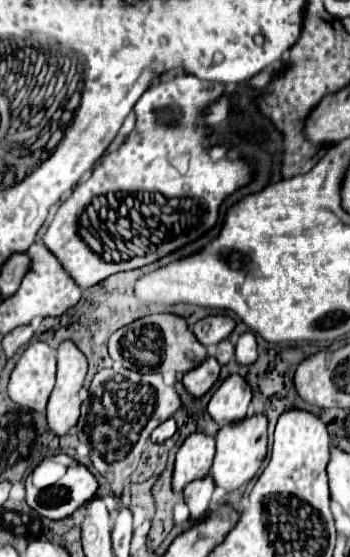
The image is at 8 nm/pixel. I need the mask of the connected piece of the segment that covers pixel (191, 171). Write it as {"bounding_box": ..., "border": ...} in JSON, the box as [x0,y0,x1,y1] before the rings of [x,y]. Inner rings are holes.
{"bounding_box":[44,72,250,288],"border":[[[180,72],[168,80],[152,82],[134,106],[138,120],[126,142],[120,146],[118,152],[112,152],[108,158],[104,158],[102,164],[94,168],[92,176],[86,182],[80,182],[70,194],[70,198],[60,206],[58,214],[48,226],[44,244],[64,264],[64,268],[80,288],[90,288],[116,272],[134,270],[150,262],[156,262],[168,252],[198,238],[216,224],[222,200],[236,188],[250,182],[250,168],[246,162],[232,162],[226,158],[212,162],[206,154],[206,134],[202,128],[196,130],[200,114],[212,102],[216,102],[222,90],[224,88],[220,88],[220,84],[204,84],[188,72]],[[182,154],[190,154],[188,170],[172,165],[172,160]],[[118,194],[136,194],[138,202],[128,202],[128,208],[118,208]]]}

